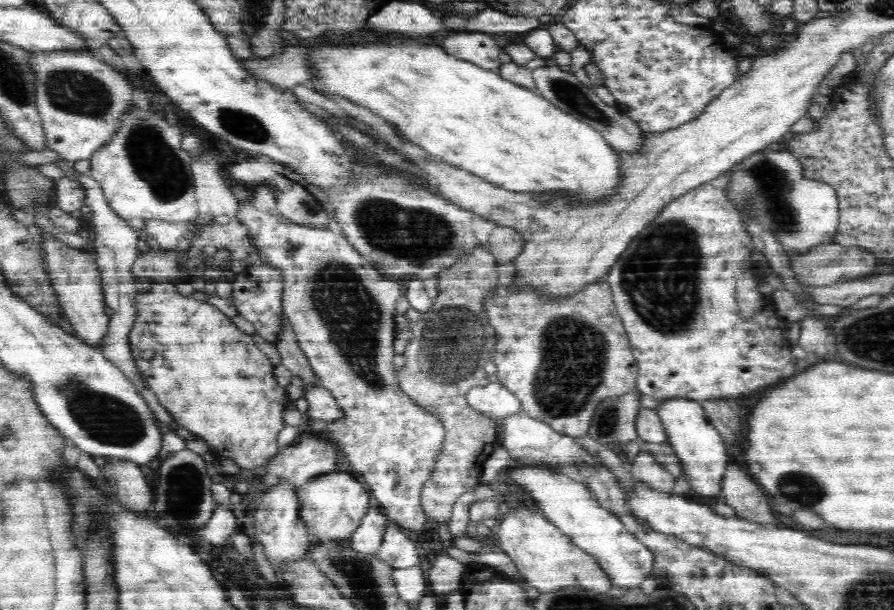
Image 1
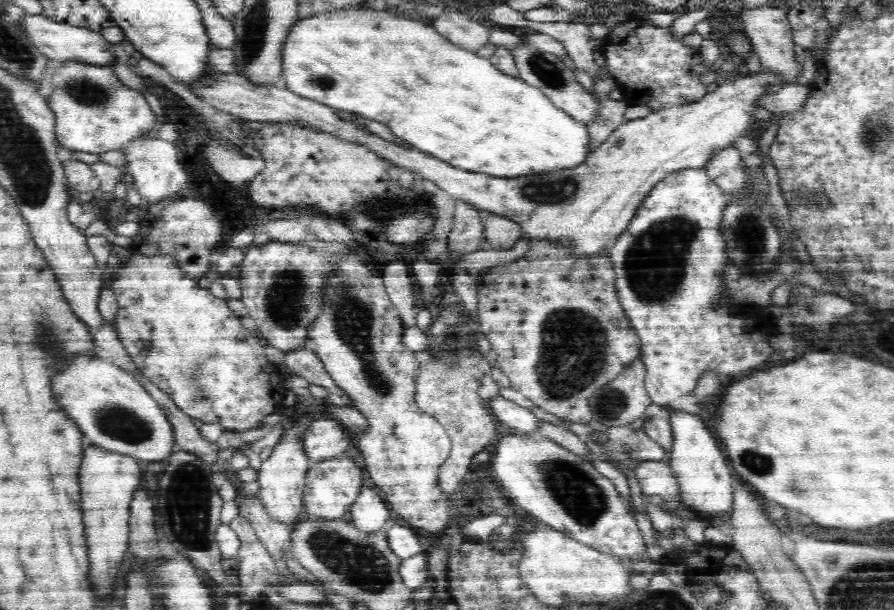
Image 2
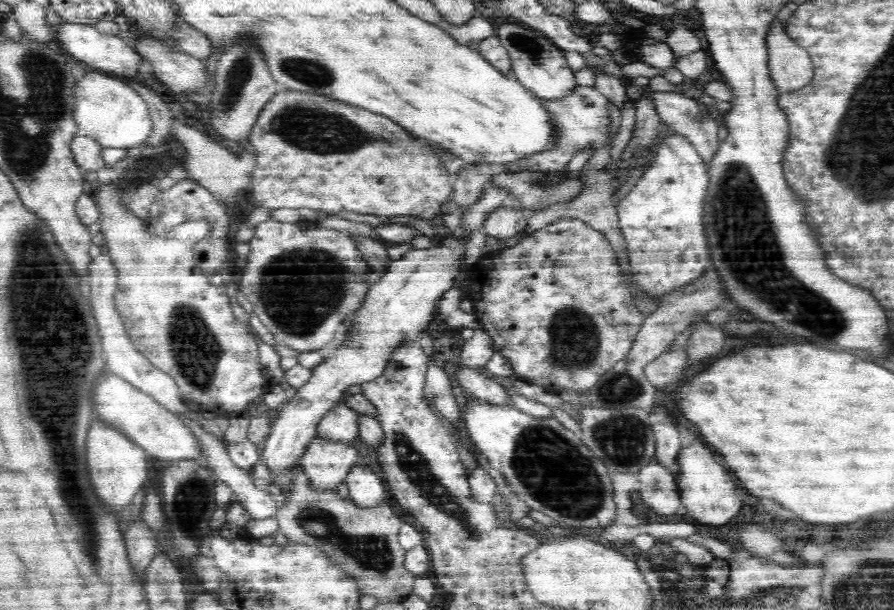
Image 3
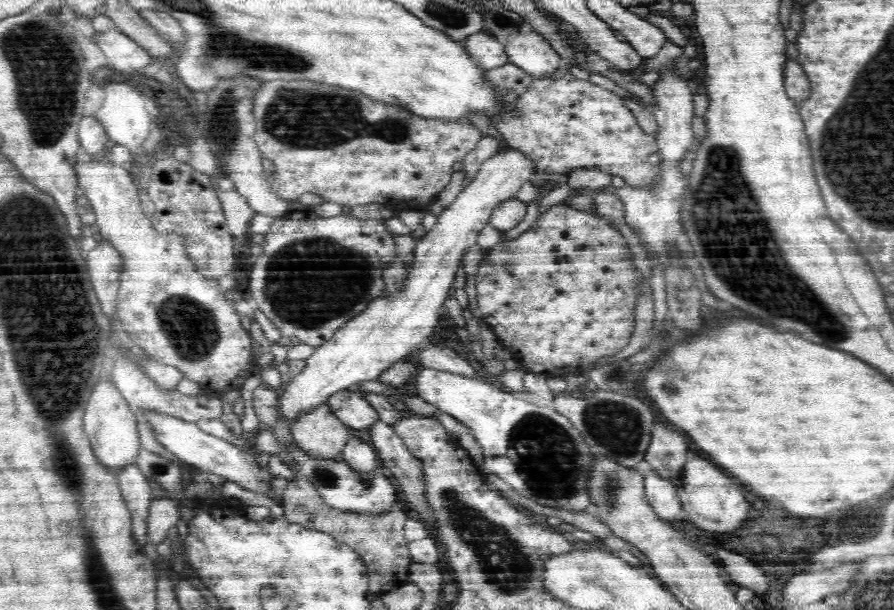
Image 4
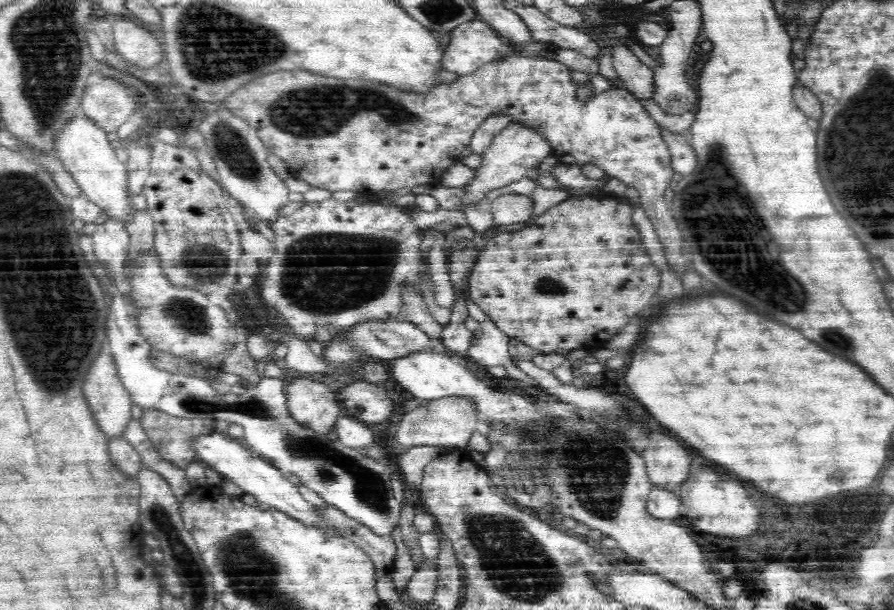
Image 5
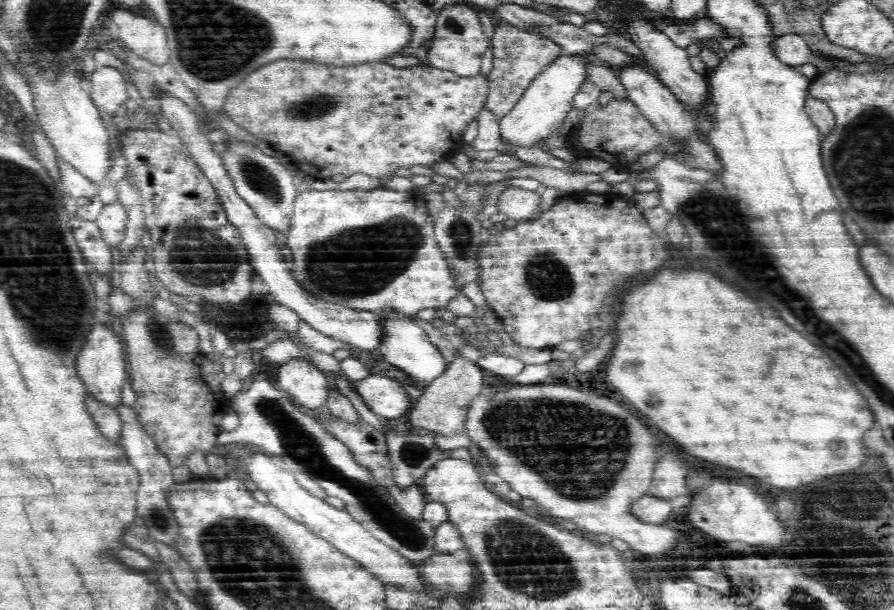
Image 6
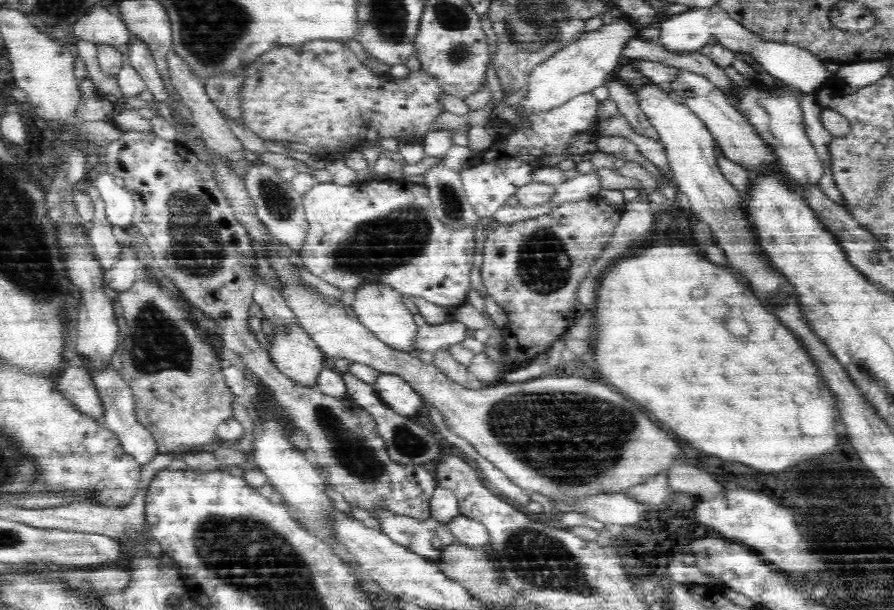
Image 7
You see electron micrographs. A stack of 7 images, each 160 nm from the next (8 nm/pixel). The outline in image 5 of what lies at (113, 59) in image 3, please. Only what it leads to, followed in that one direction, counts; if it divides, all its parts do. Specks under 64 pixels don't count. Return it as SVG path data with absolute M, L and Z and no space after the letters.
M126 16L112 22L115 45L119 54L143 67L165 64L165 51L158 34L139 26Z

